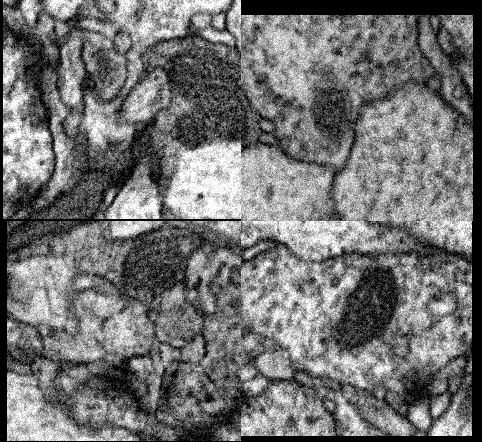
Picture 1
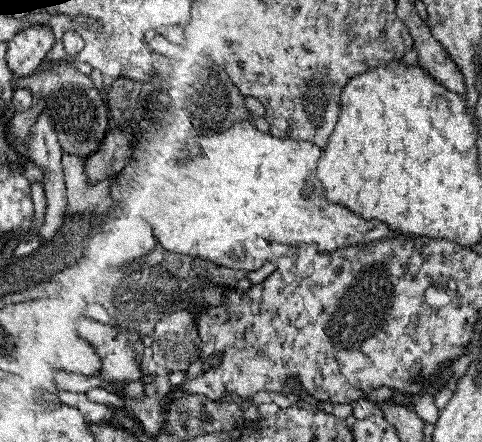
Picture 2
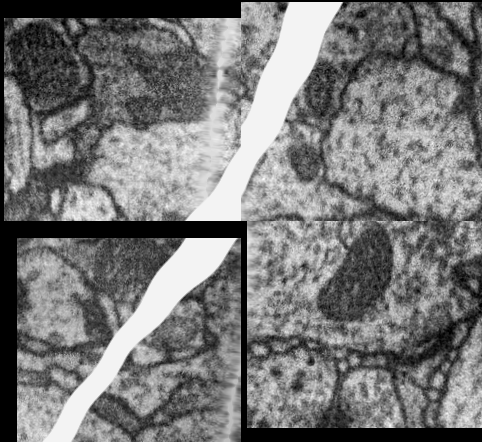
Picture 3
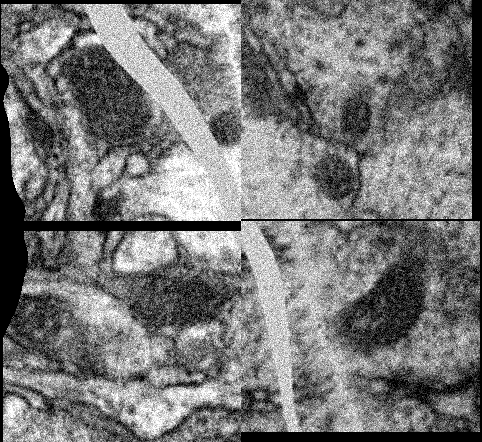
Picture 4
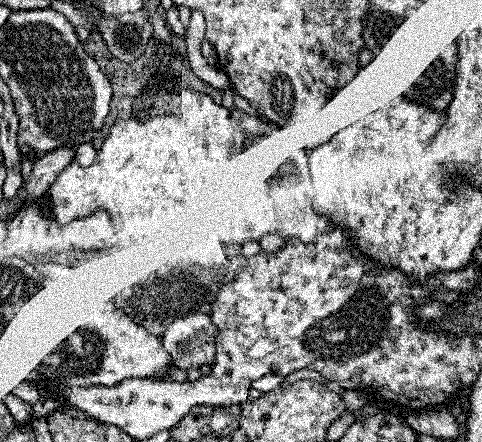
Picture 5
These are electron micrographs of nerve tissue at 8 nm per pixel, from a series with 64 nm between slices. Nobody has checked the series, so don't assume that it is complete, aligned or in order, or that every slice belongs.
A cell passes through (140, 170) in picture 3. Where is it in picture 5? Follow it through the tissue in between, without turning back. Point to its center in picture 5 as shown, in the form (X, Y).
(163, 182)

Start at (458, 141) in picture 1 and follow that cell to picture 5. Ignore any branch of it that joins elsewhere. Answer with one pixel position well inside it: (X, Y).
(389, 197)

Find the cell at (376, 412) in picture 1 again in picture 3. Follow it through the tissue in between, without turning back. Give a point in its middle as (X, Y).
(414, 399)

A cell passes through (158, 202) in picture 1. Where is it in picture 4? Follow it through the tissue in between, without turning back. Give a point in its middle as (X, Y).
(148, 247)

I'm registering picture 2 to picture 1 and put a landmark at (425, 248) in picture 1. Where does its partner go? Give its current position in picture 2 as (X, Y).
(420, 238)

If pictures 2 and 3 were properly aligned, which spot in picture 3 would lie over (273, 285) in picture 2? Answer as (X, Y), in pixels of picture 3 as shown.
(269, 228)

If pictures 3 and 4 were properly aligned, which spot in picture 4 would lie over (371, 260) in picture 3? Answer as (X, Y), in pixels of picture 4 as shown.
(404, 289)

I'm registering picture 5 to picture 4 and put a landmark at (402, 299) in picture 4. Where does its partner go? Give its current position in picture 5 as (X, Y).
(373, 309)

